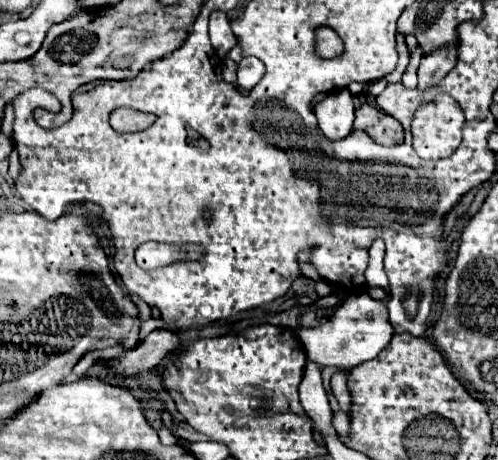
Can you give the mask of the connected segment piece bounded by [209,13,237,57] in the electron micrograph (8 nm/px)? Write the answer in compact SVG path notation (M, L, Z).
M221 13L221 17L217 19L213 17L213 29L209 29L209 33L213 35L213 47L219 51L221 57L225 57L237 43L237 37L229 29L229 19L225 13Z

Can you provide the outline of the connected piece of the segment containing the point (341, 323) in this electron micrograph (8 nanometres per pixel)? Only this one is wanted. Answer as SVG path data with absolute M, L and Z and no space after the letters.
M365 291L349 295L319 327L303 328L299 332L302 347L306 357L319 365L335 365L351 369L361 361L375 357L393 337L393 327L389 323L387 309L381 301L371 299Z

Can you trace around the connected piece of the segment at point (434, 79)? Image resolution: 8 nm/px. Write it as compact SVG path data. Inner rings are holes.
M439 49L425 55L417 71L419 75L417 89L425 93L431 87L435 87L455 67L455 63L457 63L457 49Z

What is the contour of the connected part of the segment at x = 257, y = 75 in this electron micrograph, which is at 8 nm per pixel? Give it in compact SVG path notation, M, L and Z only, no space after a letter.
M243 57L237 69L237 85L241 85L241 89L251 89L255 87L255 83L261 79L261 75L265 73L265 65L257 59L257 57Z

